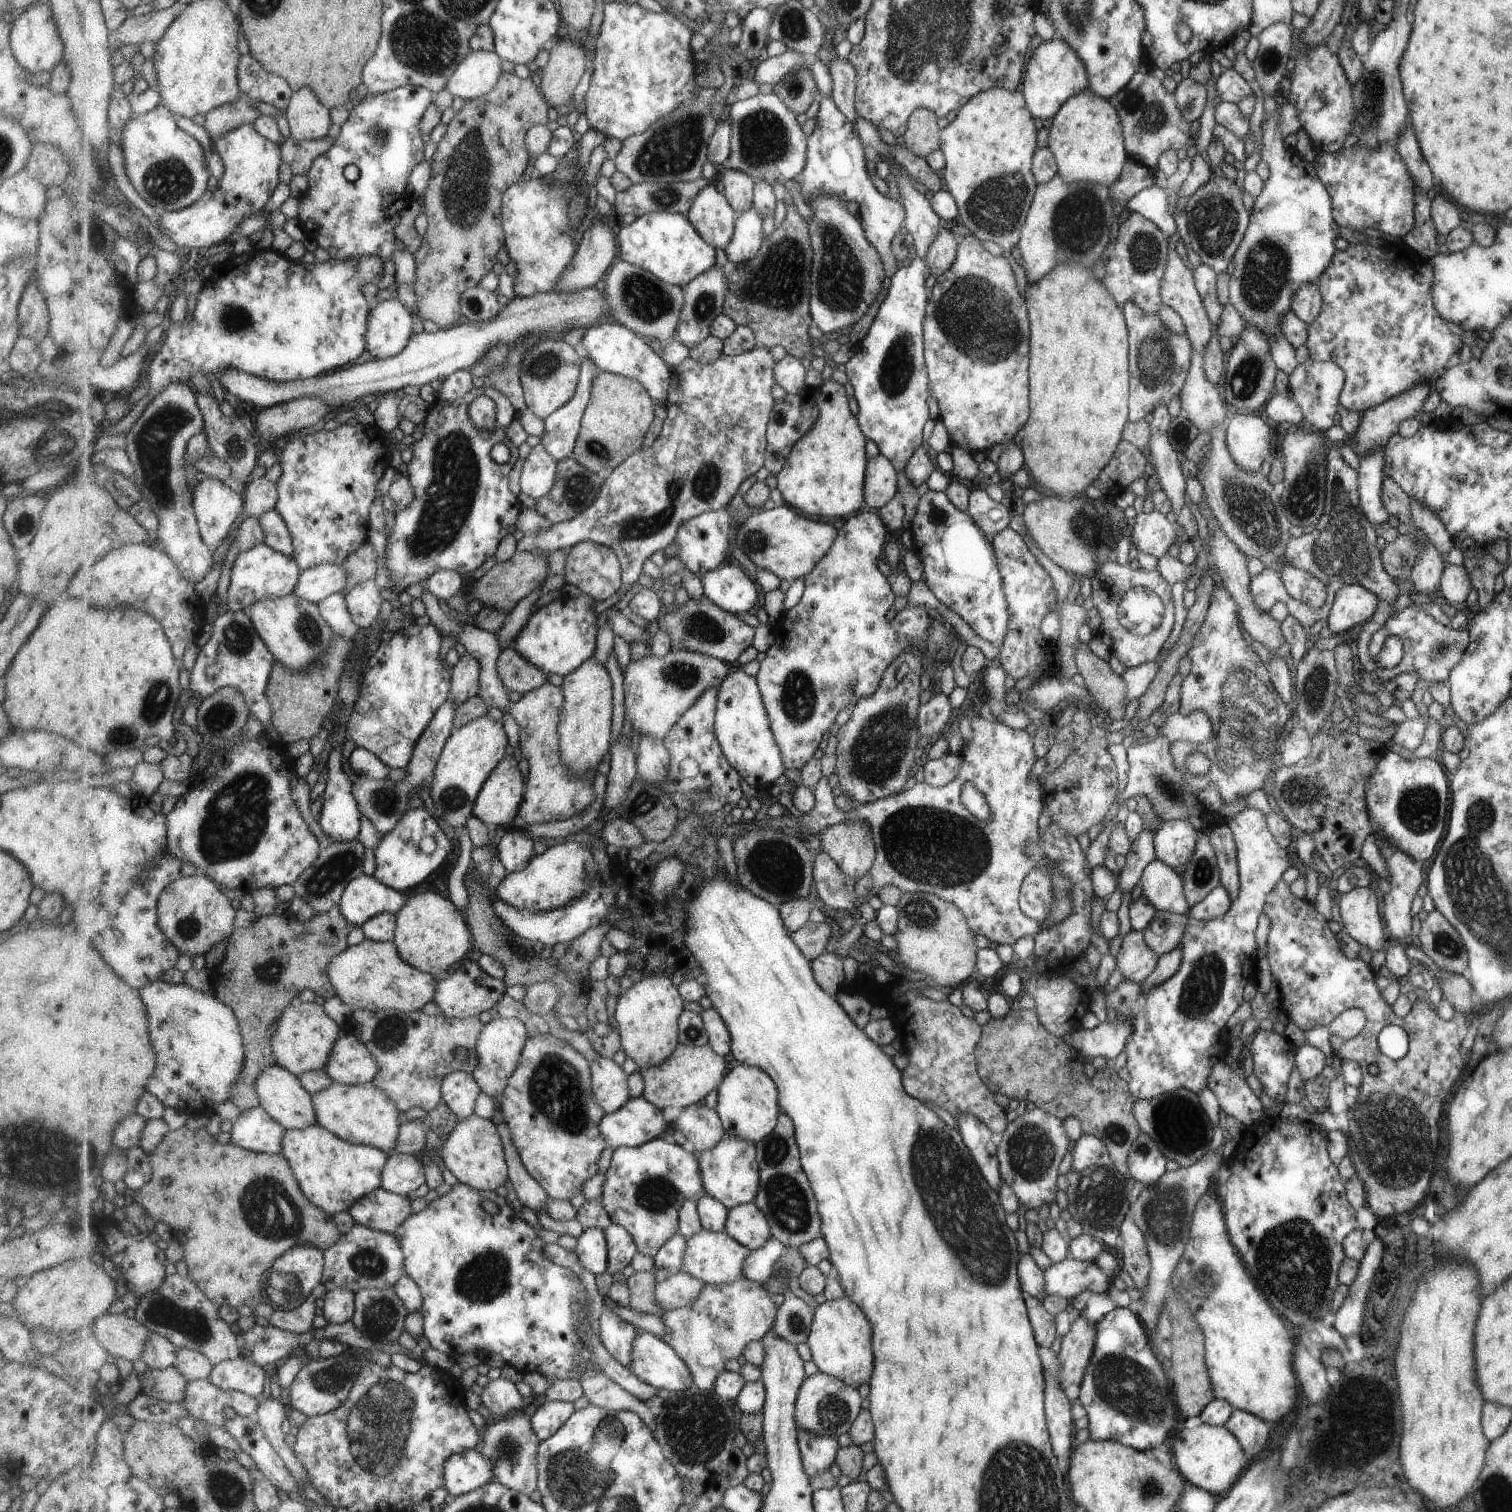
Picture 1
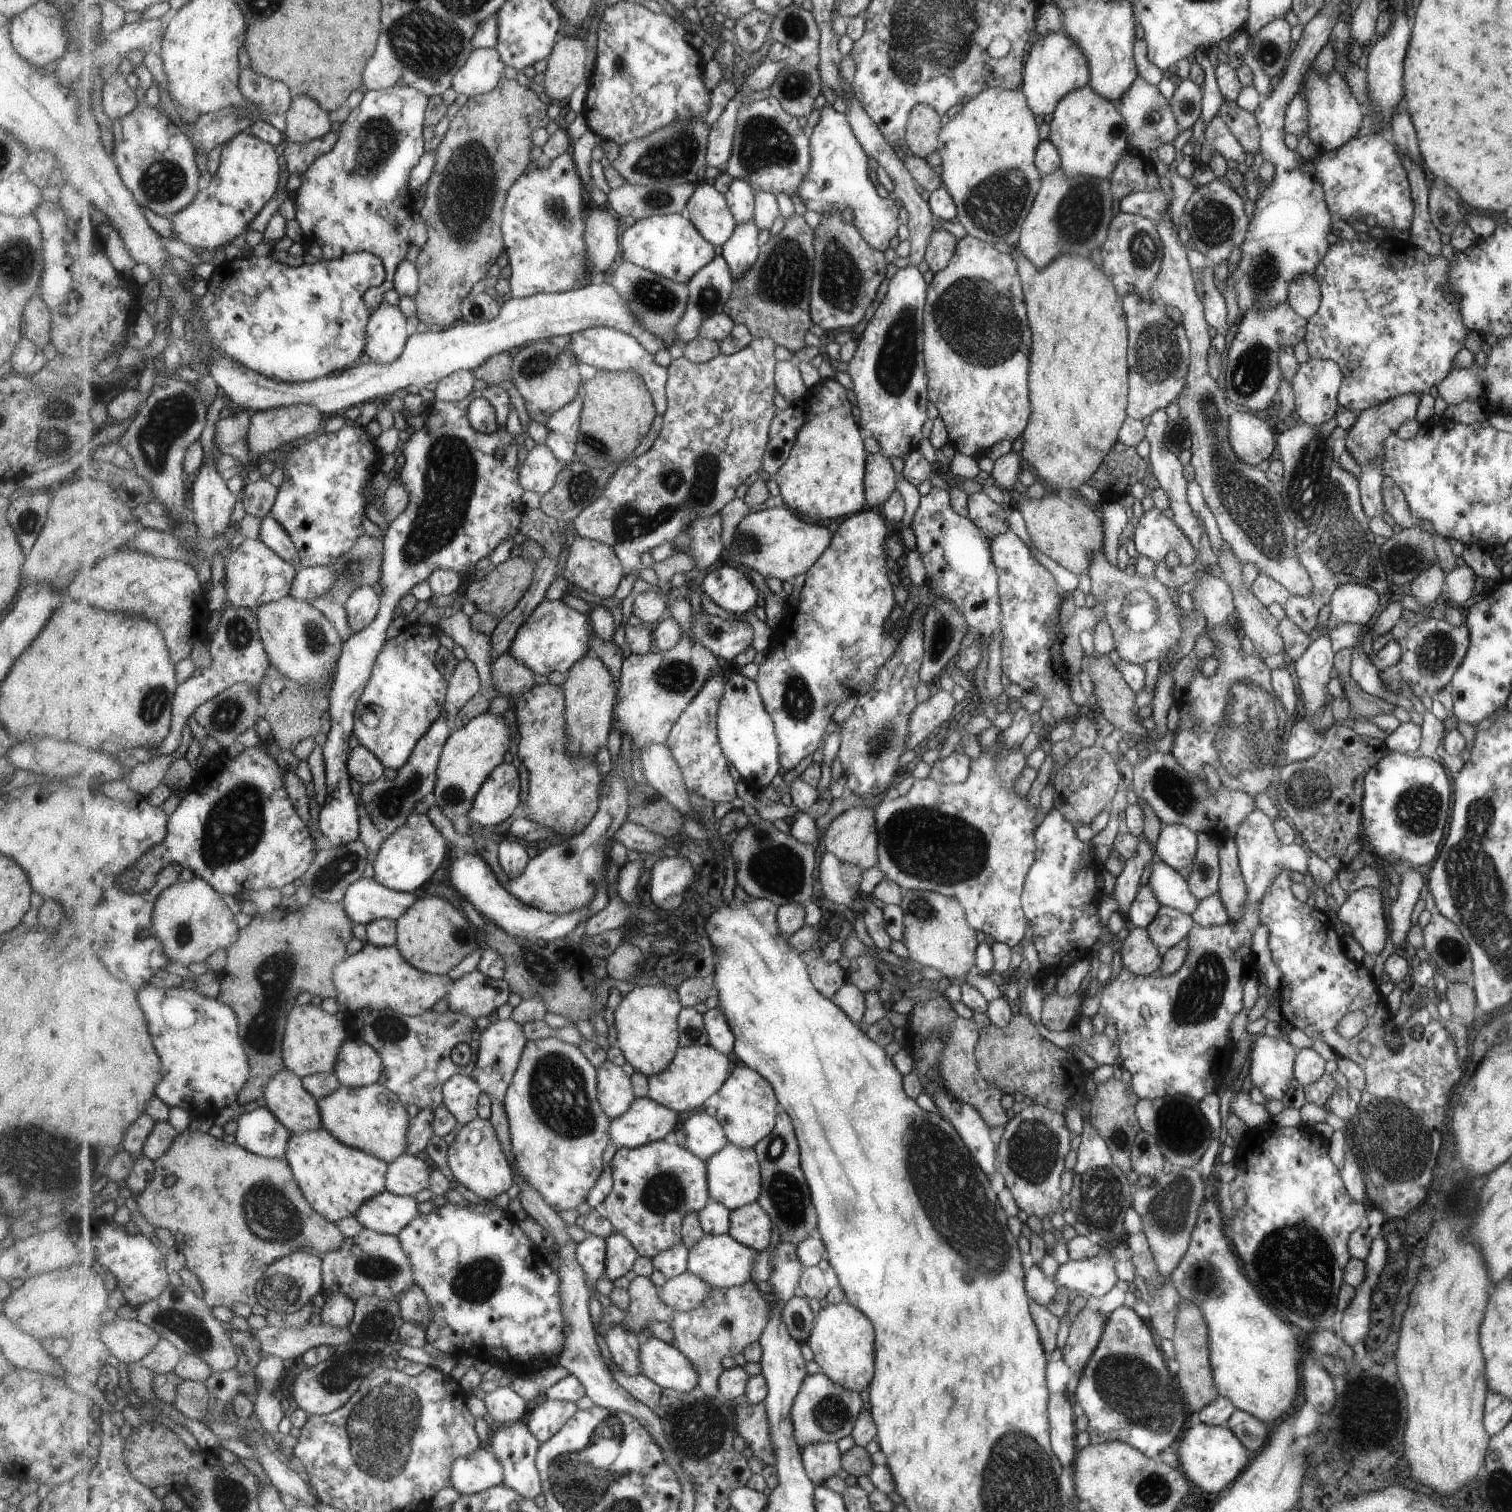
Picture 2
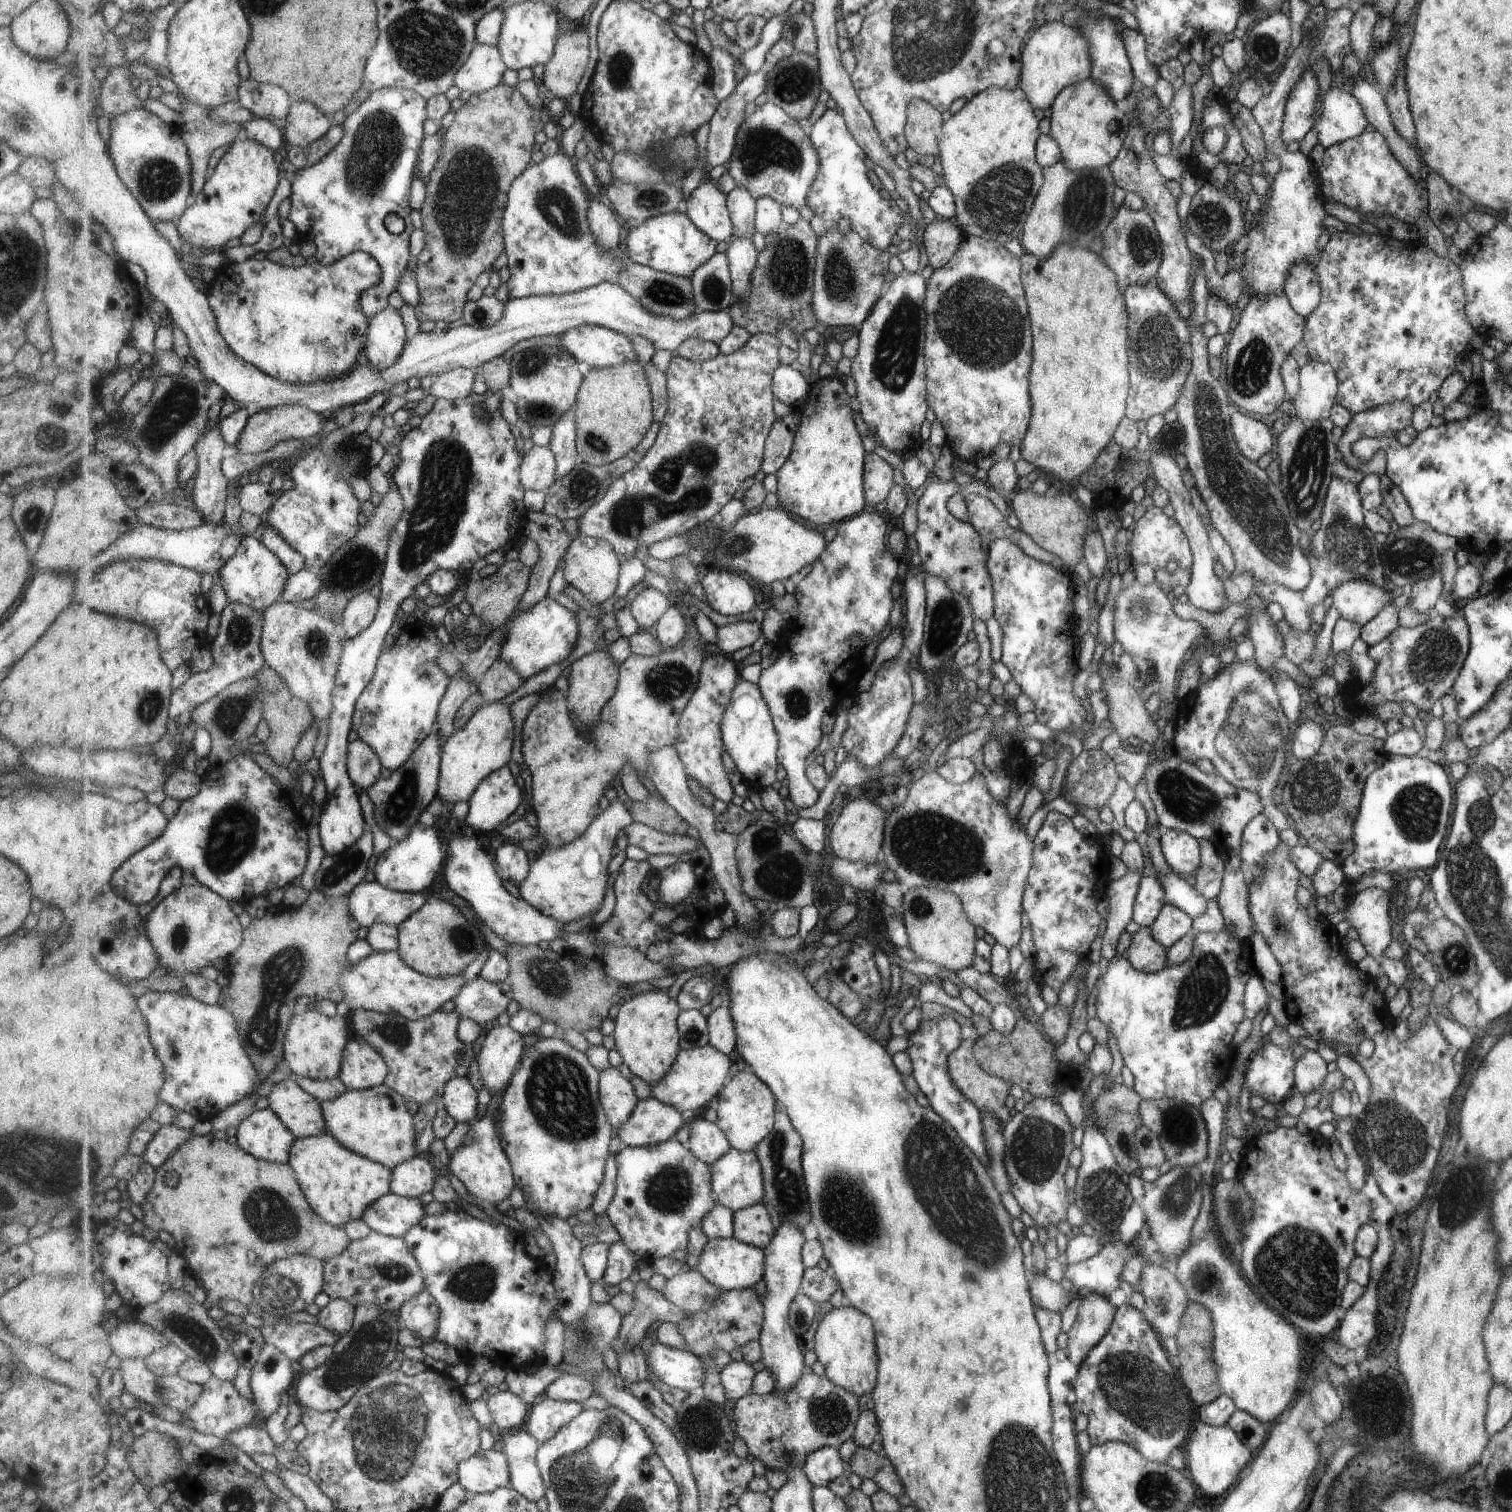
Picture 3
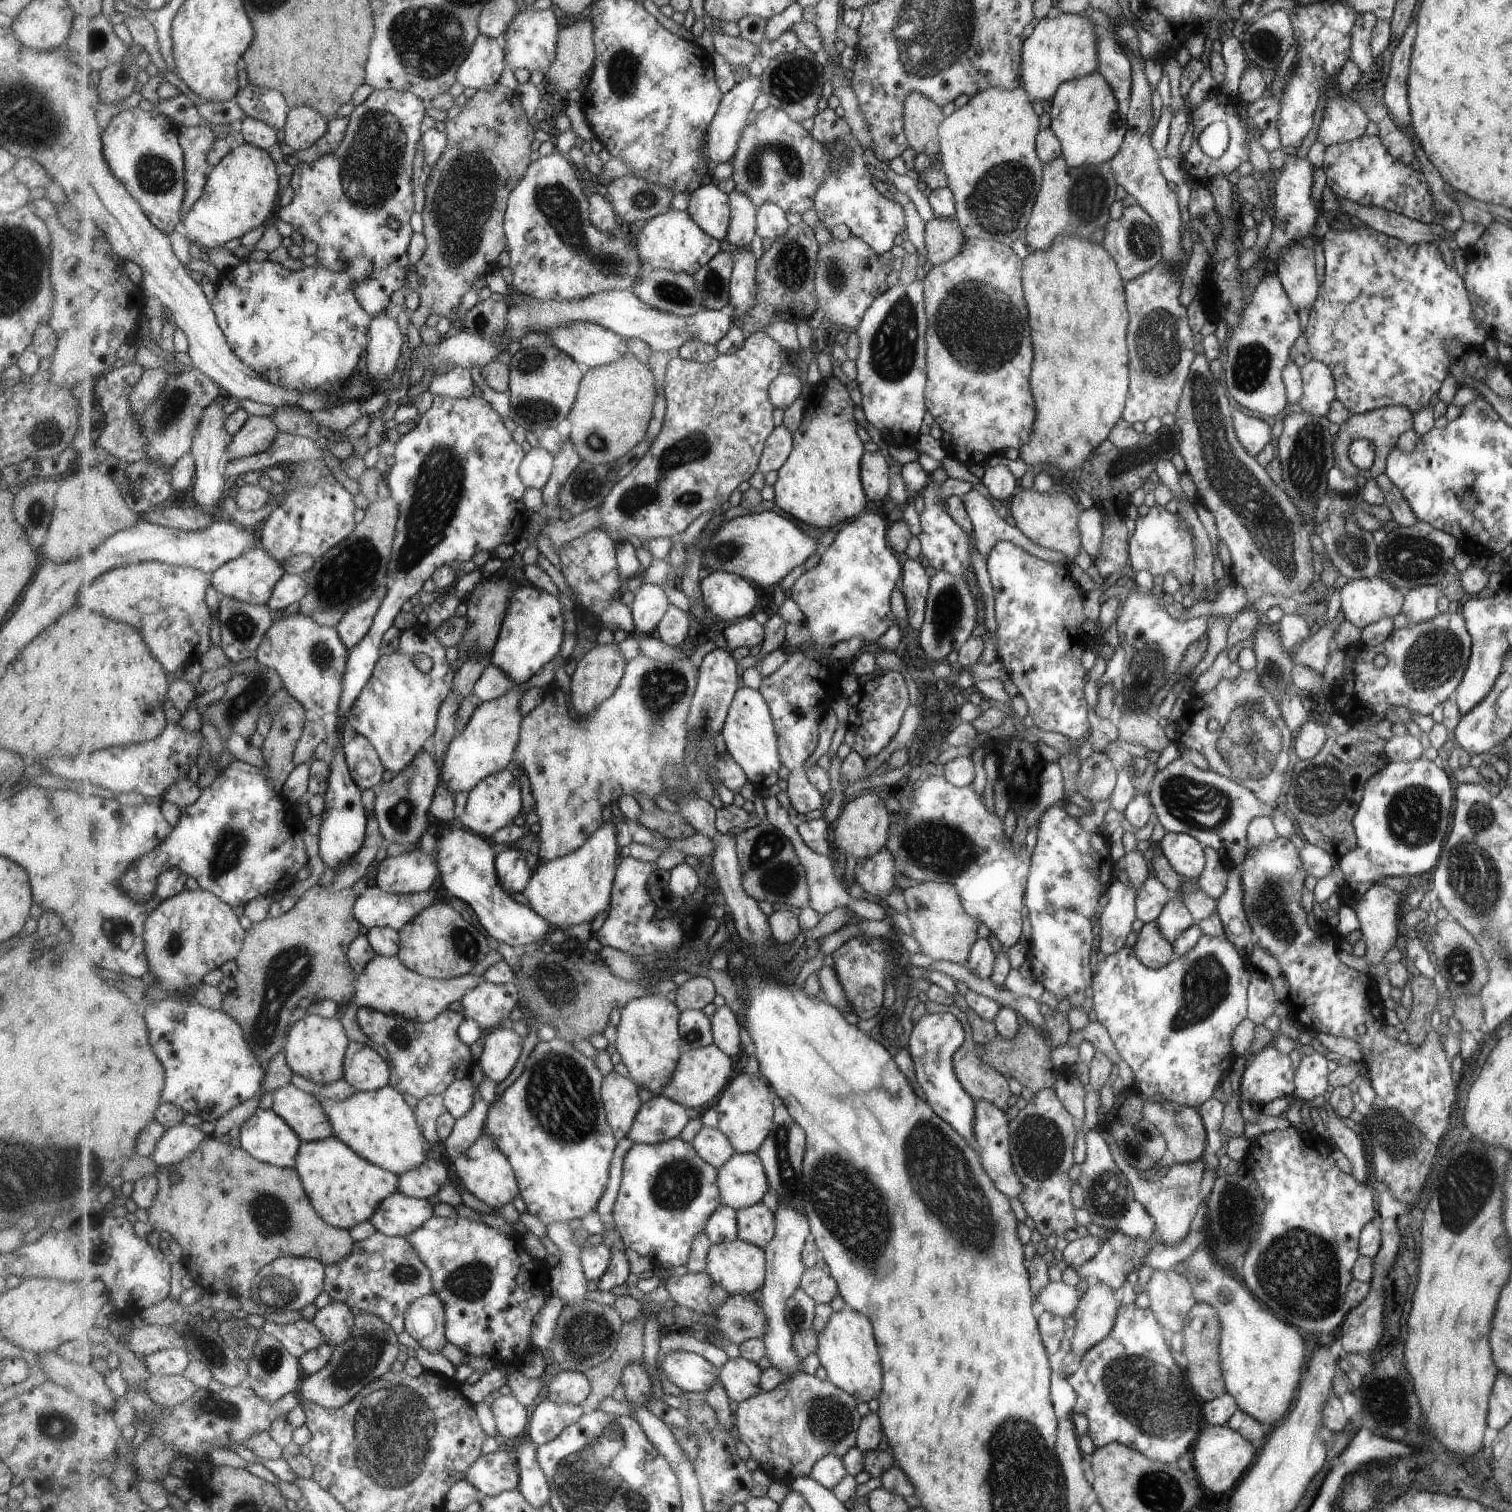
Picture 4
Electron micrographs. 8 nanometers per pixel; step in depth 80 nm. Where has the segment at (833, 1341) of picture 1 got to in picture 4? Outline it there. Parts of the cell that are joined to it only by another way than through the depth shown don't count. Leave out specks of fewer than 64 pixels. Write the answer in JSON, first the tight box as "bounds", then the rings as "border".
{"bounds":[816,1308,883,1403],"border":[[[850,1308],[834,1312],[825,1330],[818,1335],[816,1354],[830,1382],[851,1396],[855,1396],[859,1403],[871,1402],[881,1394],[883,1366],[881,1366],[877,1340],[875,1340],[875,1330],[871,1320],[861,1312]]]}

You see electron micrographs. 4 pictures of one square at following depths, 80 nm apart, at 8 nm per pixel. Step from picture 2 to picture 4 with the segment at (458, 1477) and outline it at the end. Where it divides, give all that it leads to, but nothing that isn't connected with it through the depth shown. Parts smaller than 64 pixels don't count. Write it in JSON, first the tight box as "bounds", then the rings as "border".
{"bounds":[467,1445,519,1497],"border":[[[507,1445],[493,1453],[482,1453],[469,1468],[467,1482],[471,1482],[482,1496],[495,1497],[509,1490],[518,1490],[519,1464],[517,1456]]]}

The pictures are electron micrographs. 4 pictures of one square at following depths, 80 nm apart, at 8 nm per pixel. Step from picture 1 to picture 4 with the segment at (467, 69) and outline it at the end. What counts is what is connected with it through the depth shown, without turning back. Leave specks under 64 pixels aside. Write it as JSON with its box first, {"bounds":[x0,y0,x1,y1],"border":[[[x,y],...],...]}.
{"bounds":[457,34,509,90],"border":[[[480,34],[473,46],[468,60],[457,72],[457,82],[465,88],[483,90],[499,83],[505,68],[509,68],[506,61],[503,41],[500,38],[489,38]]]}

